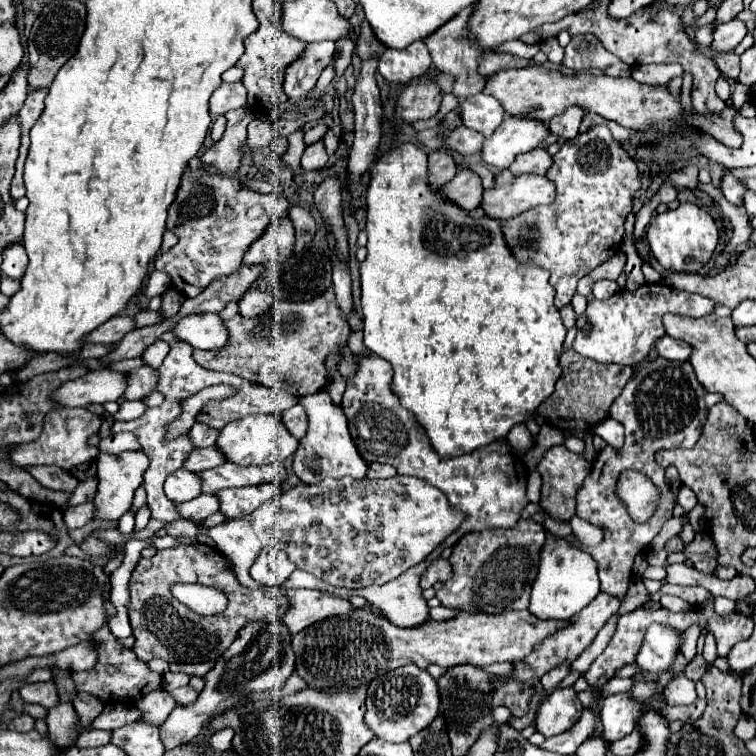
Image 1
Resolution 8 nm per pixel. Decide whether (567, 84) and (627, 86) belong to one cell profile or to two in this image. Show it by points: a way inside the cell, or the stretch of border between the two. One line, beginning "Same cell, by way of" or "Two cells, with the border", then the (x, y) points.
Same cell, by way of (597, 87)

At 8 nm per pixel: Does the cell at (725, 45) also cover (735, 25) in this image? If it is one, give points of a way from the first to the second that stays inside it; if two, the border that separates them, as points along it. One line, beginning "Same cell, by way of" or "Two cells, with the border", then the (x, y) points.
Same cell, by way of (733, 39)

